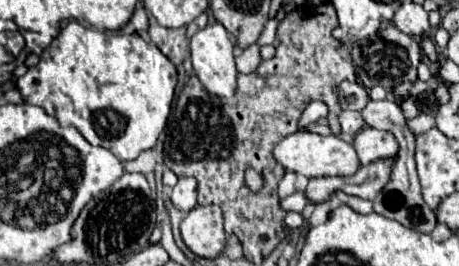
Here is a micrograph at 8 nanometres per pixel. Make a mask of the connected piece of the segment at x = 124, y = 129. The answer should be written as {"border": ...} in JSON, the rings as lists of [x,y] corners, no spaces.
{"border":[[[70,21],[58,37],[42,51],[40,63],[30,67],[26,75],[18,77],[16,89],[22,99],[30,105],[42,107],[48,115],[56,117],[62,127],[78,127],[90,145],[100,145],[110,151],[120,161],[136,159],[142,151],[156,145],[171,112],[172,97],[176,87],[176,67],[172,61],[160,53],[140,35],[116,35],[110,31],[98,31],[86,27],[78,21]]]}

